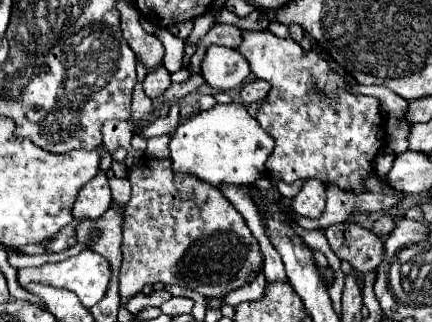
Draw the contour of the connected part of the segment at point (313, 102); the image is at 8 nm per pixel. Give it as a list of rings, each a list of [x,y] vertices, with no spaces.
[[[244,31],[236,51],[246,57],[258,79],[266,79],[272,85],[256,115],[258,123],[274,139],[268,173],[286,183],[320,177],[324,185],[364,193],[362,181],[370,175],[378,177],[374,159],[386,145],[376,97],[348,93],[344,89],[346,81],[328,67],[318,51],[304,53],[290,37],[280,39],[270,31]]]

